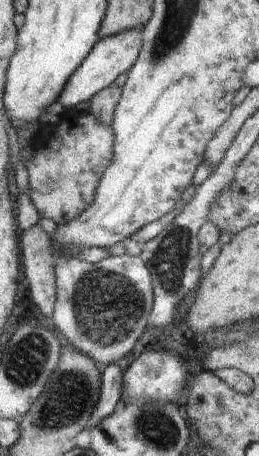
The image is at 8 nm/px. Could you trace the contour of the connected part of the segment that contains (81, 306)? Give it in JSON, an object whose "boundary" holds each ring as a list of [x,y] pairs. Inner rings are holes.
{"boundary":[[[116,254],[110,255],[97,263],[84,262],[81,259],[75,259],[74,257],[58,259],[56,260],[55,268],[55,291],[56,300],[51,318],[54,320],[56,328],[58,328],[64,338],[72,344],[72,348],[84,351],[84,354],[88,355],[97,364],[97,367],[101,370],[101,372],[104,372],[105,368],[108,366],[114,366],[114,362],[118,362],[120,358],[124,358],[124,356],[126,356],[126,354],[134,348],[136,341],[140,338],[140,336],[142,336],[144,328],[146,328],[149,324],[148,319],[151,308],[153,307],[154,293],[150,271],[146,264],[144,264],[142,257],[131,257],[130,255]]]}

